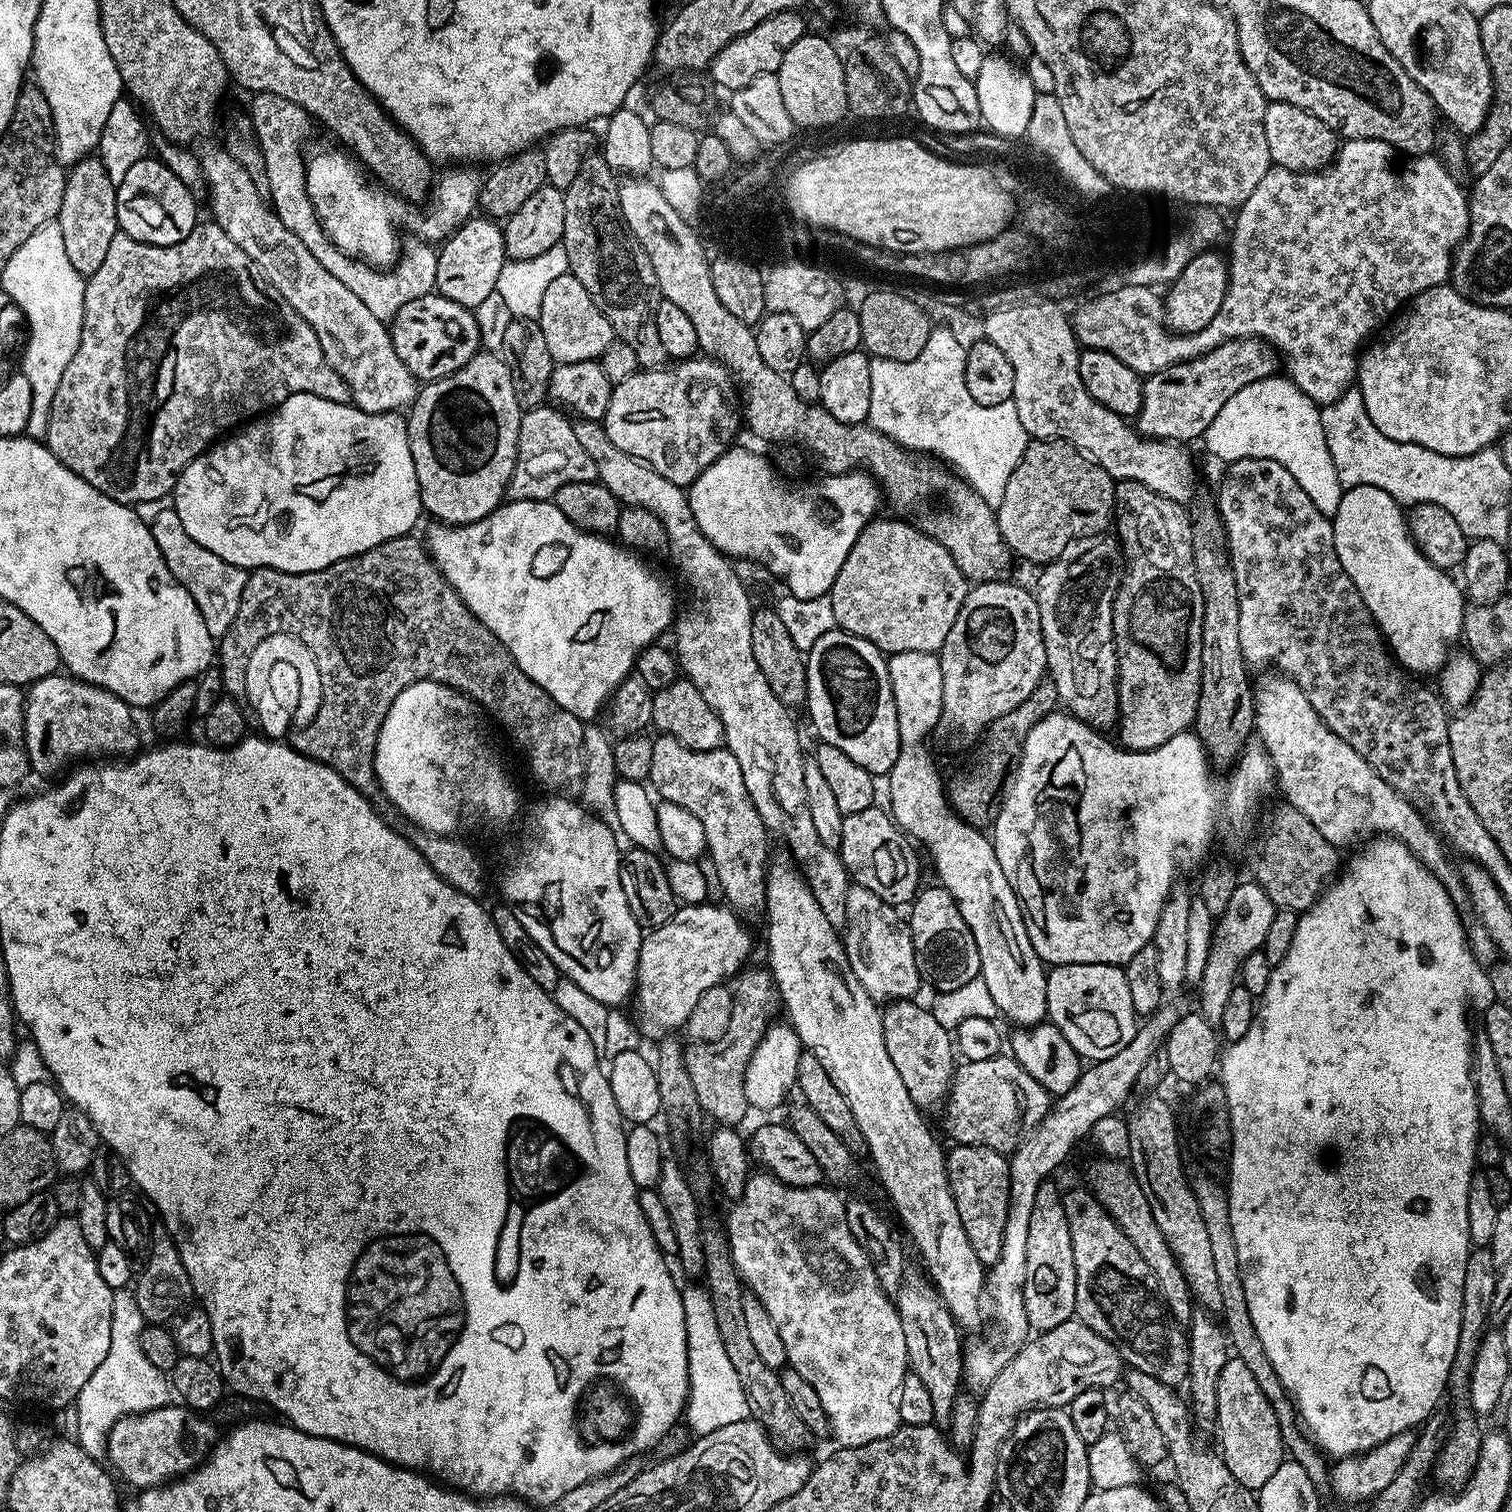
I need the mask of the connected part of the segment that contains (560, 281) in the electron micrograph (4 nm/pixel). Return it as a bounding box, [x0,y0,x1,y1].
[538,274,614,364]

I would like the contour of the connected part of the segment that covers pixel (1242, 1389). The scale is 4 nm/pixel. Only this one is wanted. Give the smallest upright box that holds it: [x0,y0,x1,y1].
[1215,1357,1286,1492]

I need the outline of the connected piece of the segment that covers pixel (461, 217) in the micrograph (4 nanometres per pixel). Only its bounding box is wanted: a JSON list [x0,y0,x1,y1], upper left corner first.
[304,147,482,269]

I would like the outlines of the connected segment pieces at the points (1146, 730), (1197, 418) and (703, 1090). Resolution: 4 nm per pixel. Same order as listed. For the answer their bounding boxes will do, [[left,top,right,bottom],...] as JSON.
[[1112,480,1203,752],[1134,340,1282,442],[684,967,781,1126]]

